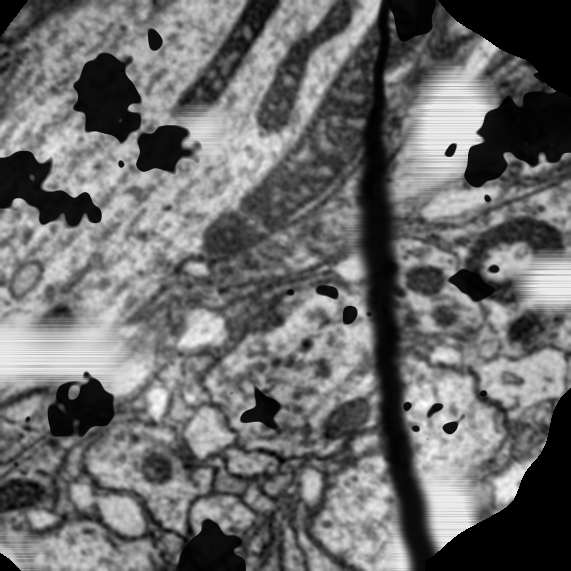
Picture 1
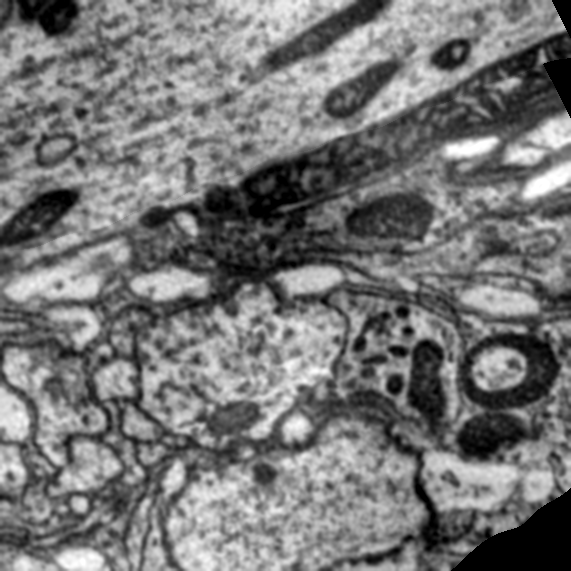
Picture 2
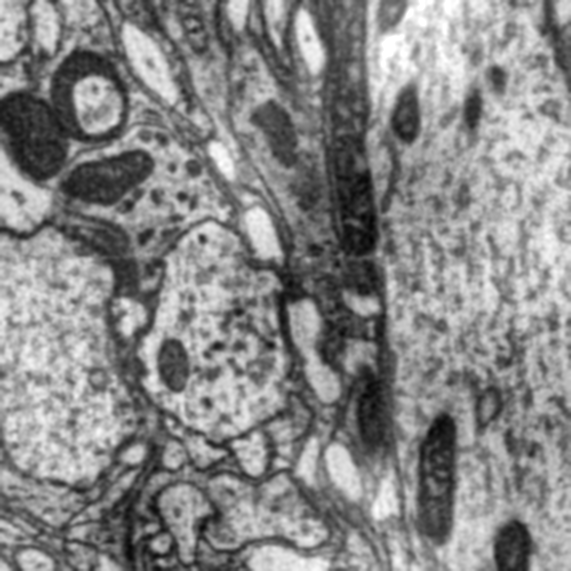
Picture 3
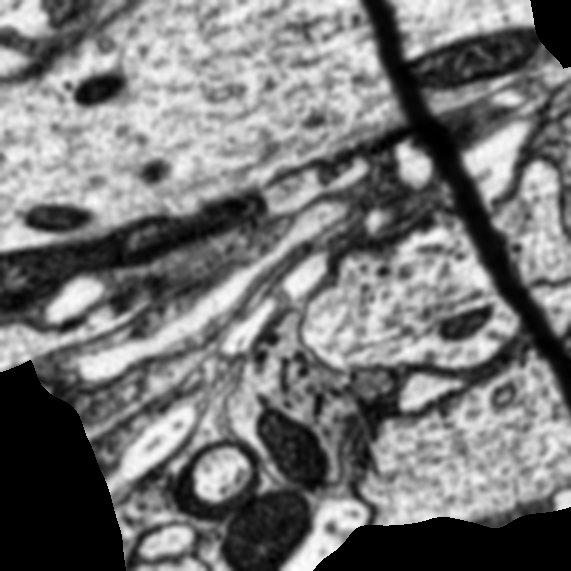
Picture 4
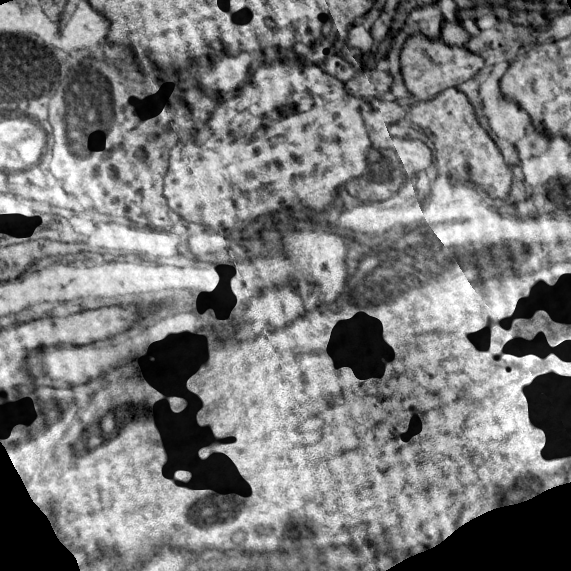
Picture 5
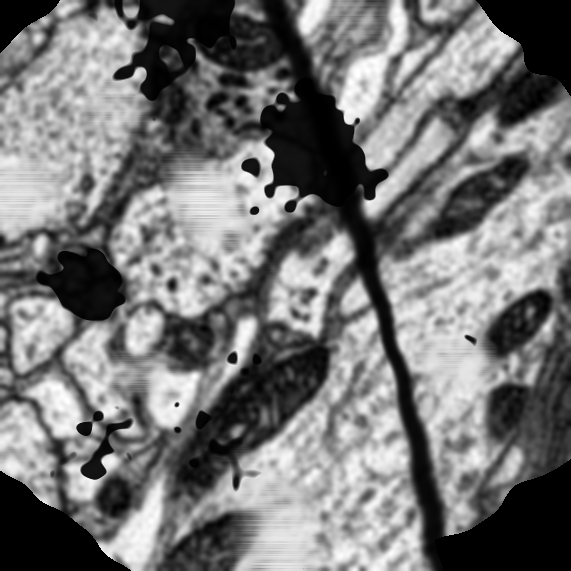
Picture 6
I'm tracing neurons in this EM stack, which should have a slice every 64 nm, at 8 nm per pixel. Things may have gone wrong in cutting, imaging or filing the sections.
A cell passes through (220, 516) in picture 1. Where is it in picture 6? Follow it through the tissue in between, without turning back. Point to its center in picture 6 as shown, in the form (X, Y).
(40, 326)

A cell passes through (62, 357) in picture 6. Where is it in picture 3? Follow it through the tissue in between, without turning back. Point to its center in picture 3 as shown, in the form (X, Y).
(246, 513)

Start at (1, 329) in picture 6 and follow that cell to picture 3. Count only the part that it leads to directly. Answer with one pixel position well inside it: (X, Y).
(161, 545)

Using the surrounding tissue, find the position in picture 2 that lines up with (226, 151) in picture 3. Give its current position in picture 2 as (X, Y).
(399, 275)

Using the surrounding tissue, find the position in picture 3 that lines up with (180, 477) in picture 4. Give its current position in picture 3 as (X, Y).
(103, 64)

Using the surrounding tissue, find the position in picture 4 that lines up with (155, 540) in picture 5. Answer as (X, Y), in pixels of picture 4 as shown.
(40, 100)

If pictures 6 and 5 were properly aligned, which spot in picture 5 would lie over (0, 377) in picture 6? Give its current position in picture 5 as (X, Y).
(489, 42)

